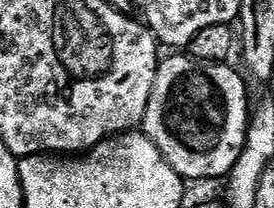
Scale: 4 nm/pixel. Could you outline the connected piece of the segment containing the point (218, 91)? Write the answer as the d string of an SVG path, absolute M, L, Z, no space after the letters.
M183 52L172 54L175 54L172 58L164 57L160 61L153 92L149 96L149 108L143 117L142 133L146 134L149 140L153 140L153 144L157 144L161 156L184 180L191 181L192 178L193 181L199 182L202 178L226 179L237 164L246 144L249 123L248 83L238 69L234 70L234 65L199 62Z

